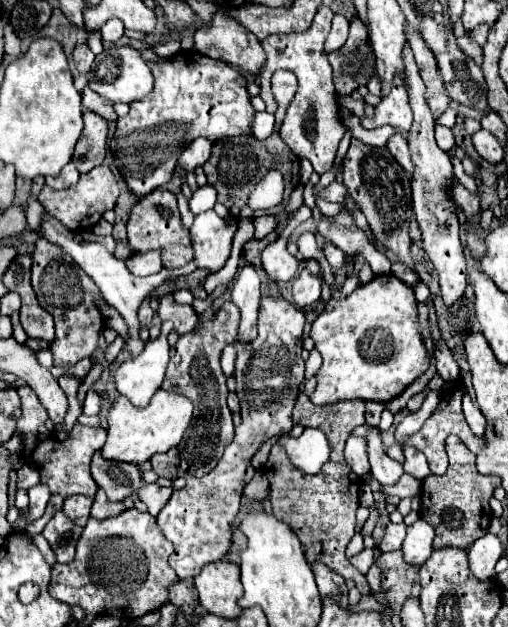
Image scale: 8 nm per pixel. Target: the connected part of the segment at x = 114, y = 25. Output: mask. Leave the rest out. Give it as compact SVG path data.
M111 18L103 28L101 28L101 34L105 40L111 40L111 42L117 42L121 36L123 36L123 22L119 18Z

